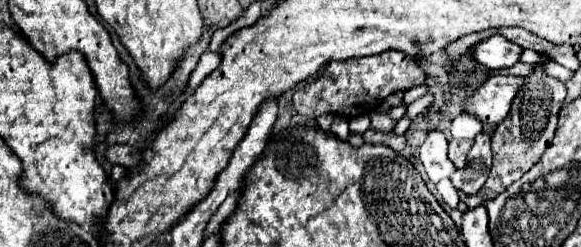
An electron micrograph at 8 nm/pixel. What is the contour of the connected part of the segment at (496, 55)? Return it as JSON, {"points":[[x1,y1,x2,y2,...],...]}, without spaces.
{"points":[[494,34,472,48,472,56,486,68,508,68,518,62,522,48,500,34]]}

